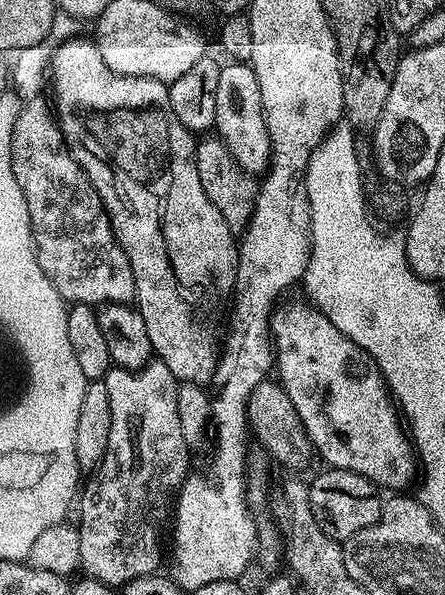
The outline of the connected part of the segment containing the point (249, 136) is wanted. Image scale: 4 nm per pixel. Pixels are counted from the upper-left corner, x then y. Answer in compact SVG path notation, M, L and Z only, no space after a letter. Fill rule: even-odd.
M232 61L221 65L221 76L217 76L217 116L213 130L245 172L259 176L270 166L269 128L265 124L261 88L257 84L254 66Z

